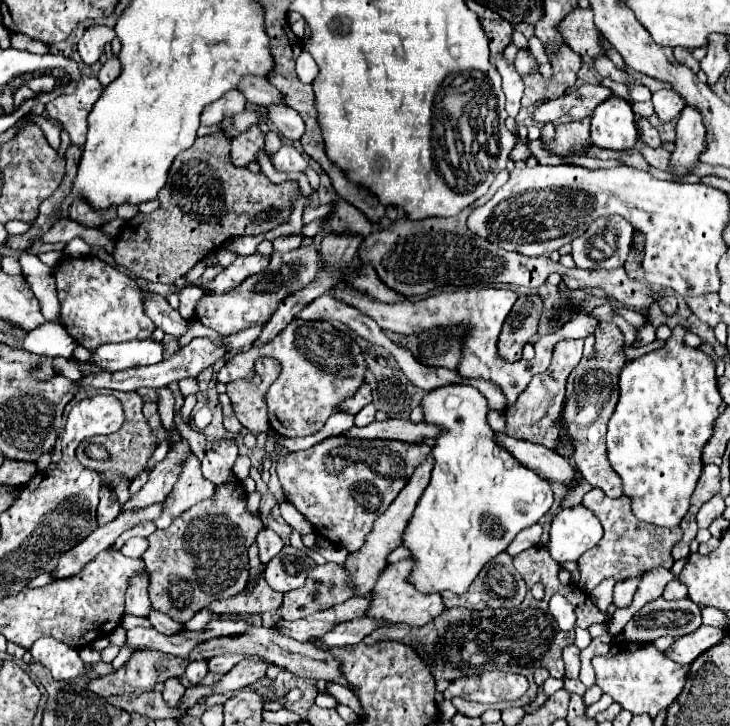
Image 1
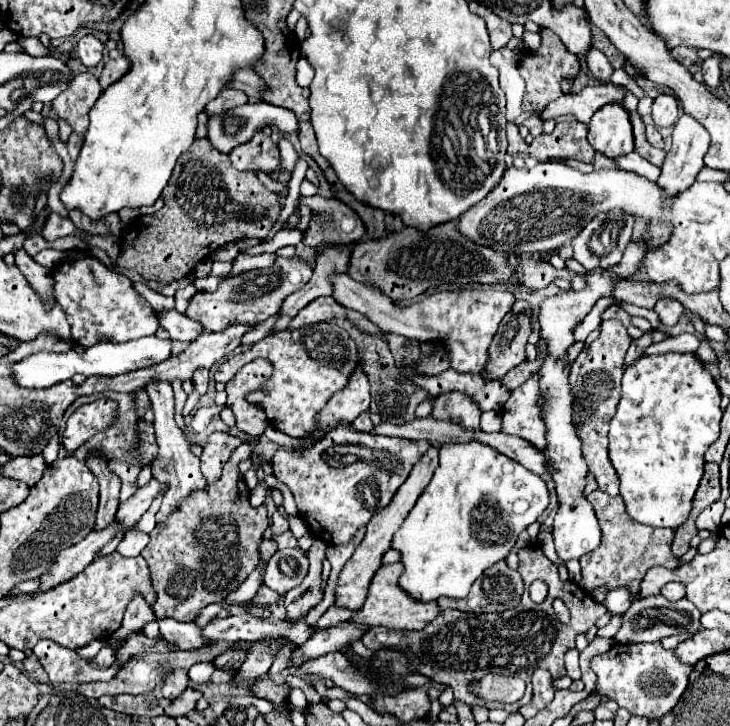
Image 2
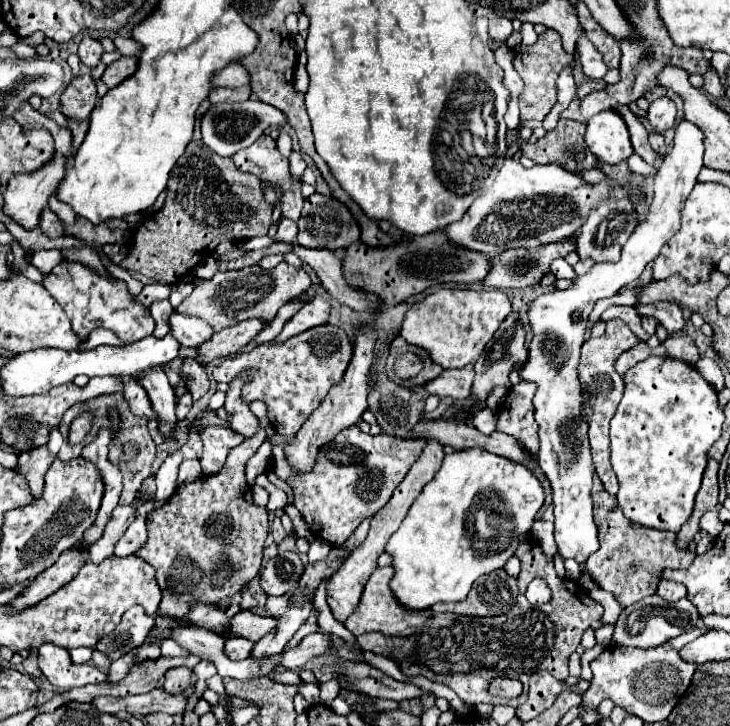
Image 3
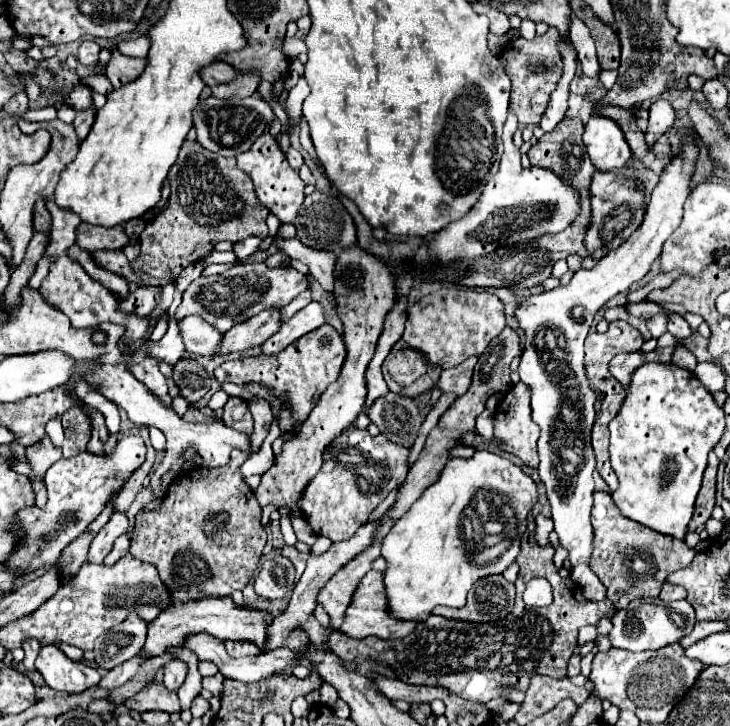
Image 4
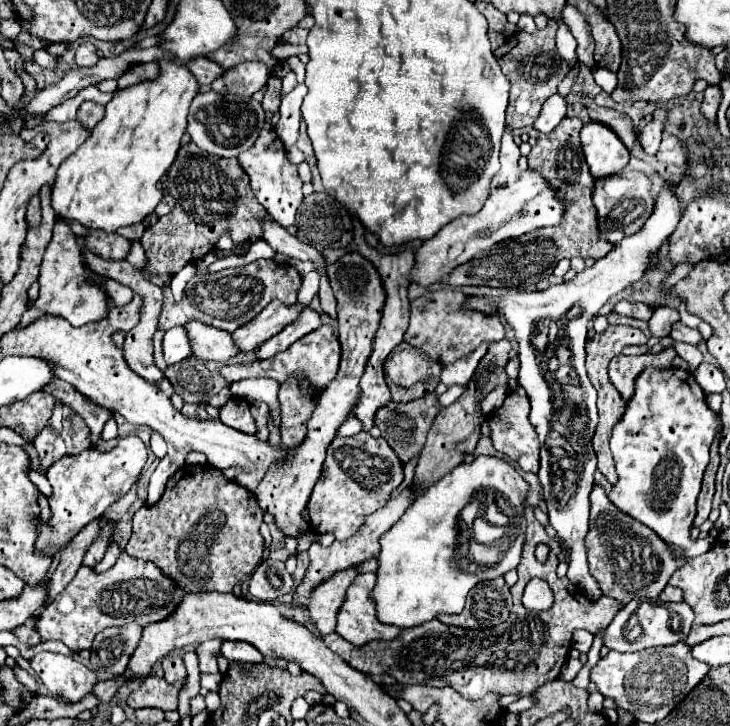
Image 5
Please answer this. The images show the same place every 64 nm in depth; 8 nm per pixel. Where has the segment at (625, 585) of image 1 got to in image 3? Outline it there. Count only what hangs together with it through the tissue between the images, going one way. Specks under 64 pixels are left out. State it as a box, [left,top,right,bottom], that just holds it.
[520,120,704,625]

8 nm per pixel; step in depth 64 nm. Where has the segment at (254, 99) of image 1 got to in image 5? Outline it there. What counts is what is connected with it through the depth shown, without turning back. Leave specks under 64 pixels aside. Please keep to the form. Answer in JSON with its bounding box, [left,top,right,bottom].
[188,58,226,84]

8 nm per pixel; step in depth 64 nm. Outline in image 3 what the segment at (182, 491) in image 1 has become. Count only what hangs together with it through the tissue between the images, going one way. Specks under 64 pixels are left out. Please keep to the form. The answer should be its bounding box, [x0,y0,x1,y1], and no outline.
[140,366,200,490]

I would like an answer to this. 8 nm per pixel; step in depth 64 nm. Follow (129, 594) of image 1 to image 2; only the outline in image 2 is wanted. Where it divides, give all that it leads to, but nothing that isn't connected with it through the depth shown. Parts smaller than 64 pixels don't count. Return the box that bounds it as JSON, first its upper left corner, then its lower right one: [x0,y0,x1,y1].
[110,594,156,650]

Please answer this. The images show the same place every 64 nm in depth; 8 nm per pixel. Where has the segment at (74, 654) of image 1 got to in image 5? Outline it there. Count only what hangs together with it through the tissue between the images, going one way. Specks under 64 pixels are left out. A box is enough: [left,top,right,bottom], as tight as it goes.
[30,652,98,702]

